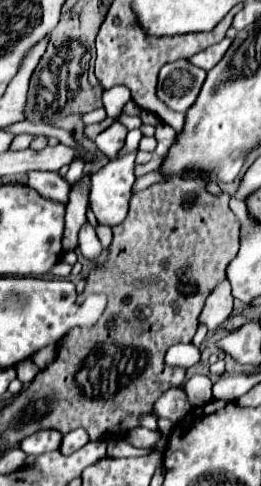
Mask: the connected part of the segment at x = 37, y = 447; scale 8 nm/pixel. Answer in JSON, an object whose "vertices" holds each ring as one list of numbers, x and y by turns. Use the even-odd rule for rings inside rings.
{"vertices":[[53,429,37,431,35,435,23,439,19,447,21,447,27,455,41,455,41,453,59,449,59,445,61,445,61,437,63,437,63,435,61,435,59,431,53,431]]}

